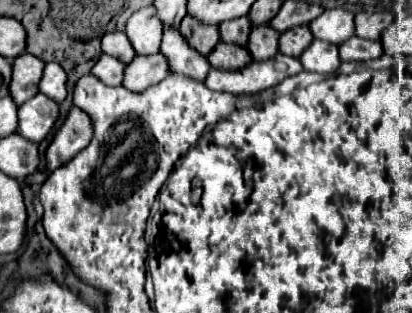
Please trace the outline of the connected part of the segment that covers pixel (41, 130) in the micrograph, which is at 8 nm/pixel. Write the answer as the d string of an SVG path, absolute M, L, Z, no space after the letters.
M36 94L32 100L24 102L18 110L18 134L30 140L42 142L48 138L60 116L60 102L46 94Z

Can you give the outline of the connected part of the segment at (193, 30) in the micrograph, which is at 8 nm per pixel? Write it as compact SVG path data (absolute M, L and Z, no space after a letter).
M186 16L180 24L182 36L186 36L188 44L202 52L204 56L210 54L210 50L220 42L220 32L216 24L202 24L202 20L196 20L194 16Z

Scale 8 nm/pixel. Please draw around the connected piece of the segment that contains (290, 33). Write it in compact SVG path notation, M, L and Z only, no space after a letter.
M294 26L280 36L280 52L298 58L314 40L308 26Z

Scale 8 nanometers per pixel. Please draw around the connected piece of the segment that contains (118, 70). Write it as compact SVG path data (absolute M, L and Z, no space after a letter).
M102 54L98 64L94 66L94 76L100 78L108 86L120 86L124 80L124 70L126 70L124 62L116 60L114 56Z

